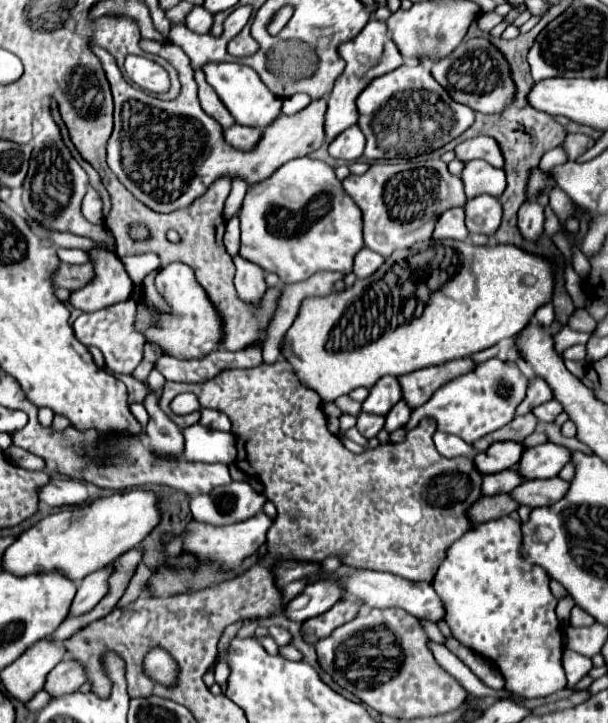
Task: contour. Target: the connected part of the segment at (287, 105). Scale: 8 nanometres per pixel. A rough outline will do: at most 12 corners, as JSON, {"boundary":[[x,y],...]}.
{"boundary":[[294,94],[284,100],[282,112],[296,114],[310,104],[308,94]]}

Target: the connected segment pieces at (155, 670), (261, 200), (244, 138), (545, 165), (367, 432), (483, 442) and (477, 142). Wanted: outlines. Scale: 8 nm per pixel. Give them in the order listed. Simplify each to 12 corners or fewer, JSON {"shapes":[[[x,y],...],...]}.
{"shapes":[[[164,648],[146,652],[142,668],[156,684],[174,688],[180,666]],[[334,168],[248,186],[240,254],[282,284],[350,274],[360,208]],[[234,124],[224,138],[236,150],[252,150],[260,138],[260,128]],[[562,146],[548,150],[540,160],[542,170],[552,170],[568,158]],[[358,414],[356,428],[374,438],[384,426],[384,416]],[[516,416],[504,428],[480,438],[476,452],[494,442],[522,442],[536,430],[536,416]],[[488,136],[466,140],[454,148],[462,162],[482,158],[504,166],[498,142]]]}

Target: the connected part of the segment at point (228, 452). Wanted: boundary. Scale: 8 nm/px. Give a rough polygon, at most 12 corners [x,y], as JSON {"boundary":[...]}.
{"boundary":[[194,424],[184,428],[186,462],[232,464],[234,438]]}

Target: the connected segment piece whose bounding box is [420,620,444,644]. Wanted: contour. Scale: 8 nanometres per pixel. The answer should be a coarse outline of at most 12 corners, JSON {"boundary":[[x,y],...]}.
{"boundary":[[420,620],[426,630],[434,642],[444,642],[438,626],[430,620]]}

